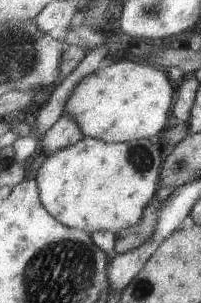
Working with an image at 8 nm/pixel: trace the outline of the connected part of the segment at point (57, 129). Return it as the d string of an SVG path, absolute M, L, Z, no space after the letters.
M62 115L62 118L48 130L42 139L45 156L50 156L60 149L80 142L85 137L74 117Z

